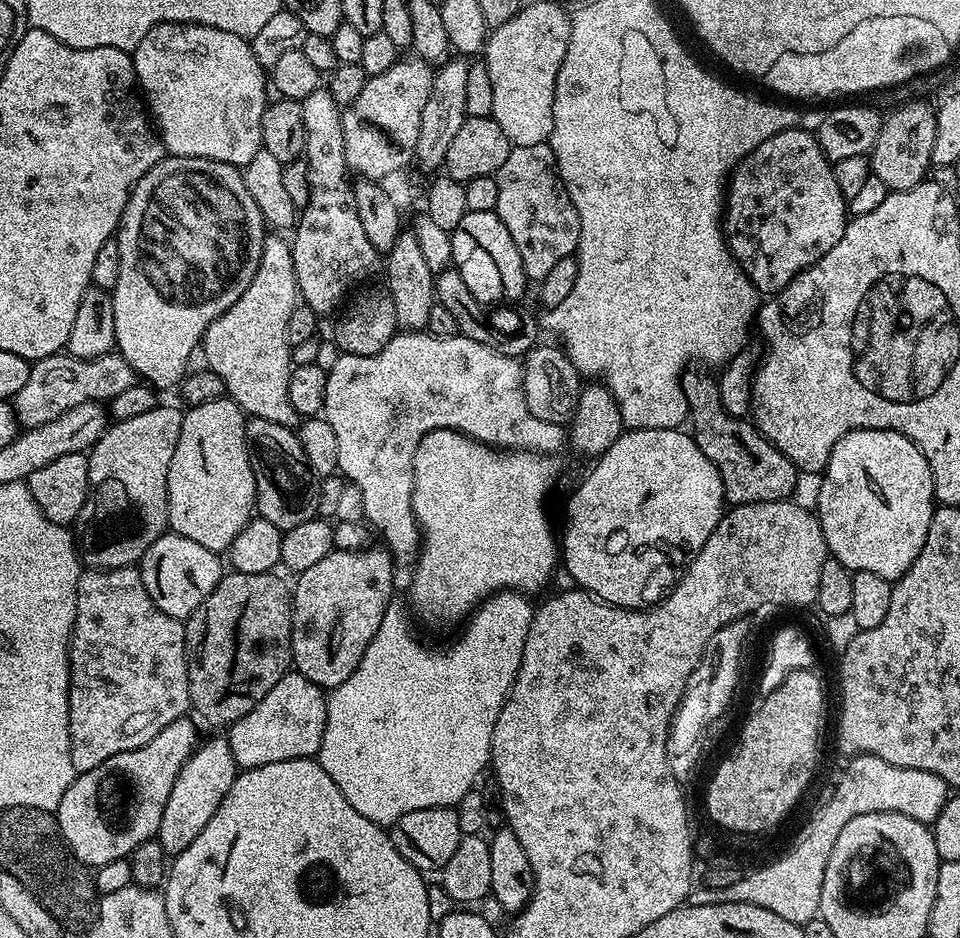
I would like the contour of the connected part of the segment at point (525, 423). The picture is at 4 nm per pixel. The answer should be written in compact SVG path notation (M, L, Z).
M404 330L386 343L386 346L378 354L371 354L370 357L341 354L338 362L334 362L332 369L327 372L326 398L324 399L322 415L324 419L330 422L331 428L334 429L334 438L338 442L339 475L343 476L347 483L358 486L358 490L362 490L364 520L375 531L376 528L380 531L380 536L384 539L382 541L383 547L387 549L397 565L411 565L422 547L420 526L416 522L416 515L412 509L412 487L414 486L414 450L418 450L418 442L422 442L422 438L426 434L430 434L439 428L449 428L497 450L523 450L537 454L555 454L554 452L558 451L563 444L566 444L566 432L561 425L542 422L538 418L534 418L534 414L530 414L530 410L526 410L526 400L522 390L522 374L520 373L521 367L521 361L517 357L498 354L494 348L486 346L482 342L474 342L469 336L459 334L455 336L433 336L427 330Z

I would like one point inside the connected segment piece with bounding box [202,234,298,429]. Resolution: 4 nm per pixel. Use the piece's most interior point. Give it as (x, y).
(247, 347)

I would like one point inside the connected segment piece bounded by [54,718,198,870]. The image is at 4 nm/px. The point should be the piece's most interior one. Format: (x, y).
(108, 812)

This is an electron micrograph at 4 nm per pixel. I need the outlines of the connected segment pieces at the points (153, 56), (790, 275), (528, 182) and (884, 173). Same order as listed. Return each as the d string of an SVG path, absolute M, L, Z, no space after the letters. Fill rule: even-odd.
M159 23L146 32L132 57L137 85L169 155L206 157L243 168L262 150L261 124L268 105L268 78L245 37L201 24Z
M791 128L790 130L782 130L778 134L774 134L774 138L766 138L766 142L762 142L762 146L758 146L750 154L746 154L746 158L742 158L740 163L732 169L732 175L726 185L724 210L722 213L724 240L728 243L728 249L732 251L732 257L740 263L740 269L747 274L752 285L756 287L757 293L775 294L781 292L799 272L806 271L807 268L814 266L826 254L830 254L830 250L834 250L838 238L842 238L844 228L848 225L850 219L848 202L845 200L842 190L838 190L838 182L834 182L832 165L833 161L825 156L824 151L820 149L820 143L817 142L815 135L809 129Z
M551 143L513 147L506 162L502 162L502 166L496 172L495 178L498 182L498 206L495 213L506 226L506 230L510 230L510 238L514 238L514 246L518 246L518 258L522 258L525 277L533 282L544 280L556 263L575 253L580 237L578 210L574 210L564 184L556 173L556 159L552 153Z
M912 100L883 117L880 133L870 153L872 175L886 182L889 192L901 192L918 186L933 167L936 109L924 100Z

